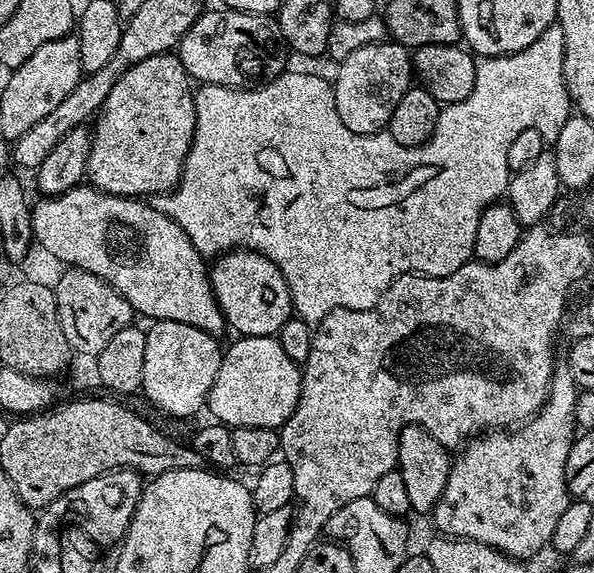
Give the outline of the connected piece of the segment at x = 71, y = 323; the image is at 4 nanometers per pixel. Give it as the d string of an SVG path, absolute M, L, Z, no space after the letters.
M73 268L61 271L58 283L52 289L56 296L56 308L60 316L60 328L64 328L64 336L68 336L68 344L75 355L90 354L96 356L120 332L120 328L131 325L136 315L133 308L100 276L92 272L84 272Z

